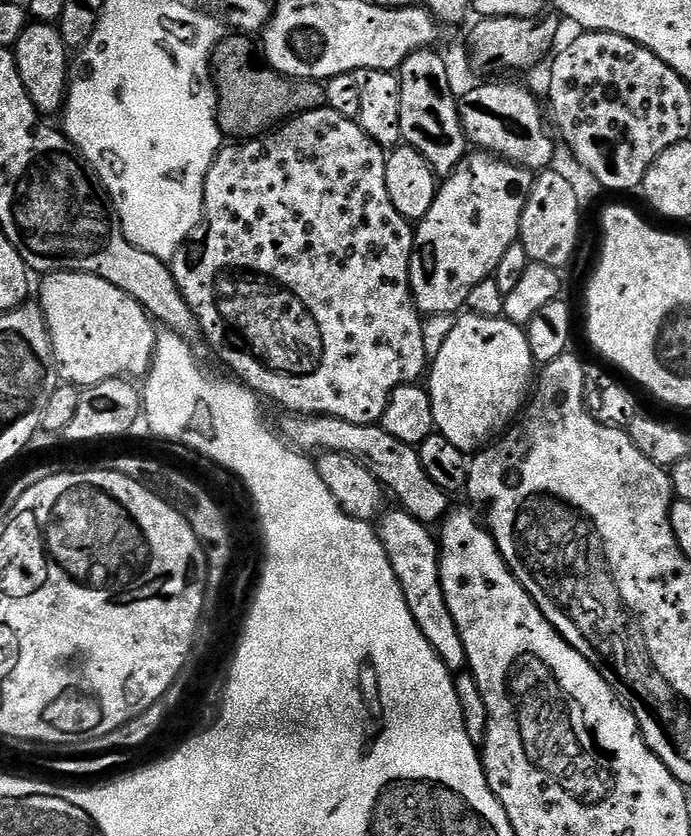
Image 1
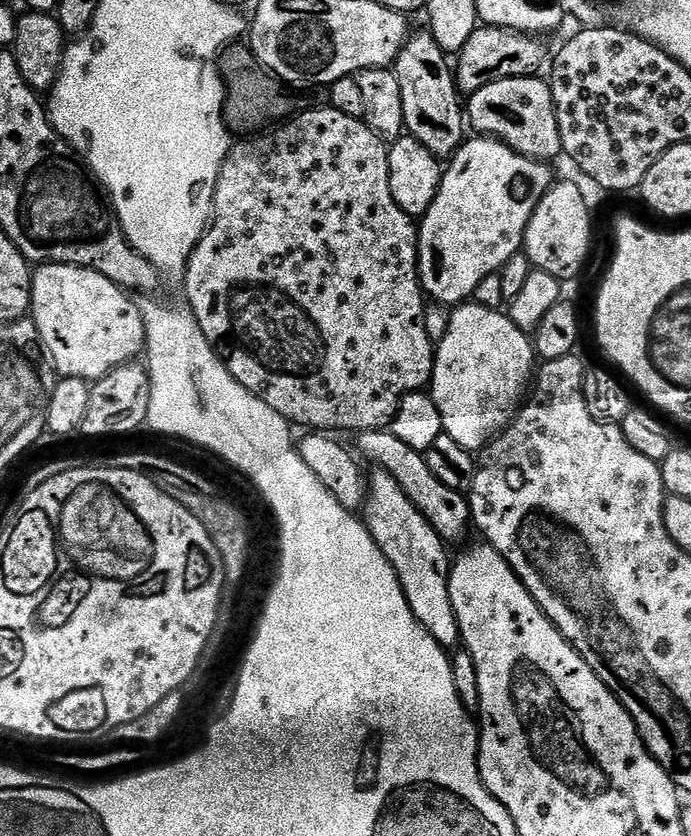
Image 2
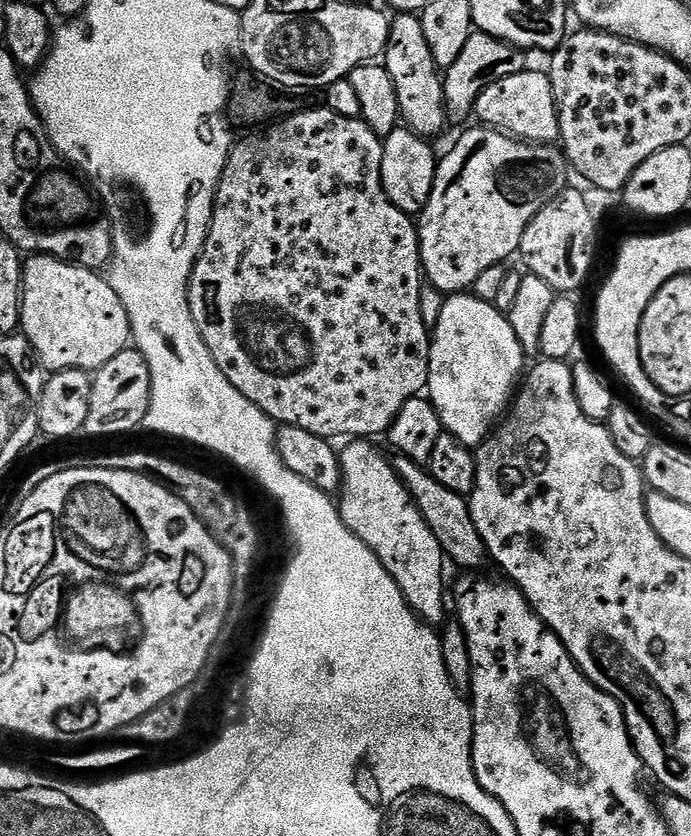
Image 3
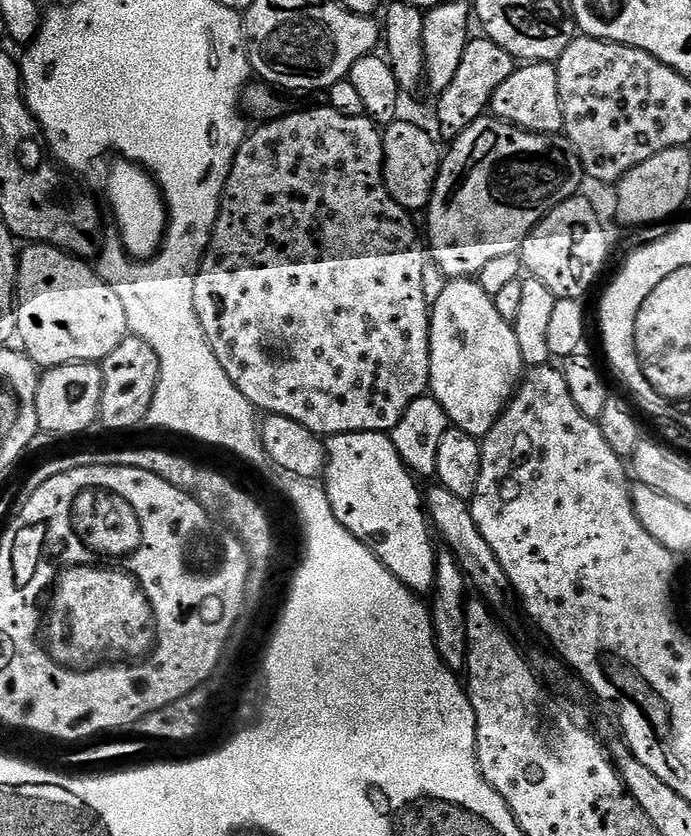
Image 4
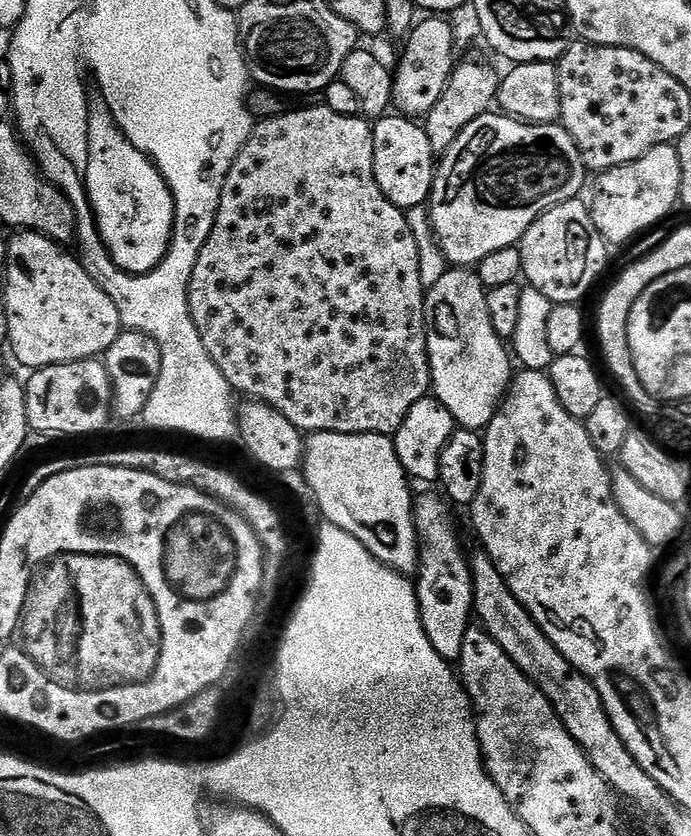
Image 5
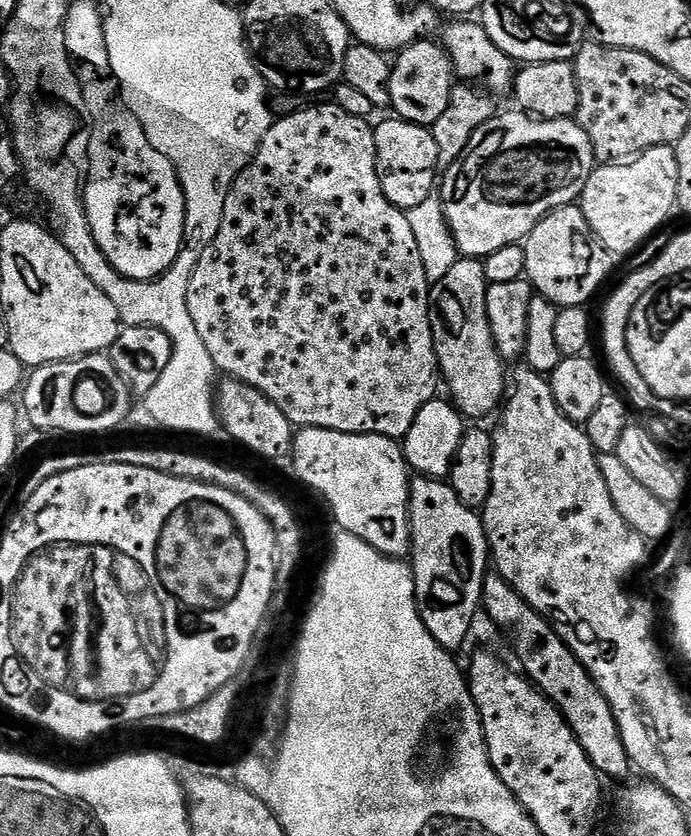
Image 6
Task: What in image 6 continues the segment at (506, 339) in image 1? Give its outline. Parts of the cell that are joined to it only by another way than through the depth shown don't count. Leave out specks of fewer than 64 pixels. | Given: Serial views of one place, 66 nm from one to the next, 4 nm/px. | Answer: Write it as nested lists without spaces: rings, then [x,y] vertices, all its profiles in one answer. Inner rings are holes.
[[[459,258],[444,278],[431,285],[428,294],[436,362],[440,366],[443,383],[448,383],[452,391],[451,399],[465,418],[490,415],[496,407],[496,411],[501,407],[506,396],[506,364],[496,348],[488,321],[488,285],[483,259]]]

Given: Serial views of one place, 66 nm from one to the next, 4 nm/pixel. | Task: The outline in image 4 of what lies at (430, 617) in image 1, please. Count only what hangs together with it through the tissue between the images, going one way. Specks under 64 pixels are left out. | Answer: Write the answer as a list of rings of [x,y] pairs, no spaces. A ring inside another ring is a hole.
[[[351,432],[327,437],[322,487],[328,496],[334,518],[342,522],[350,535],[362,541],[388,567],[390,574],[394,574],[394,578],[402,581],[411,592],[428,594],[436,583],[438,548],[432,545],[430,521],[422,503],[421,489],[416,489],[416,483],[417,477],[404,465],[398,450],[394,450],[389,433]]]

